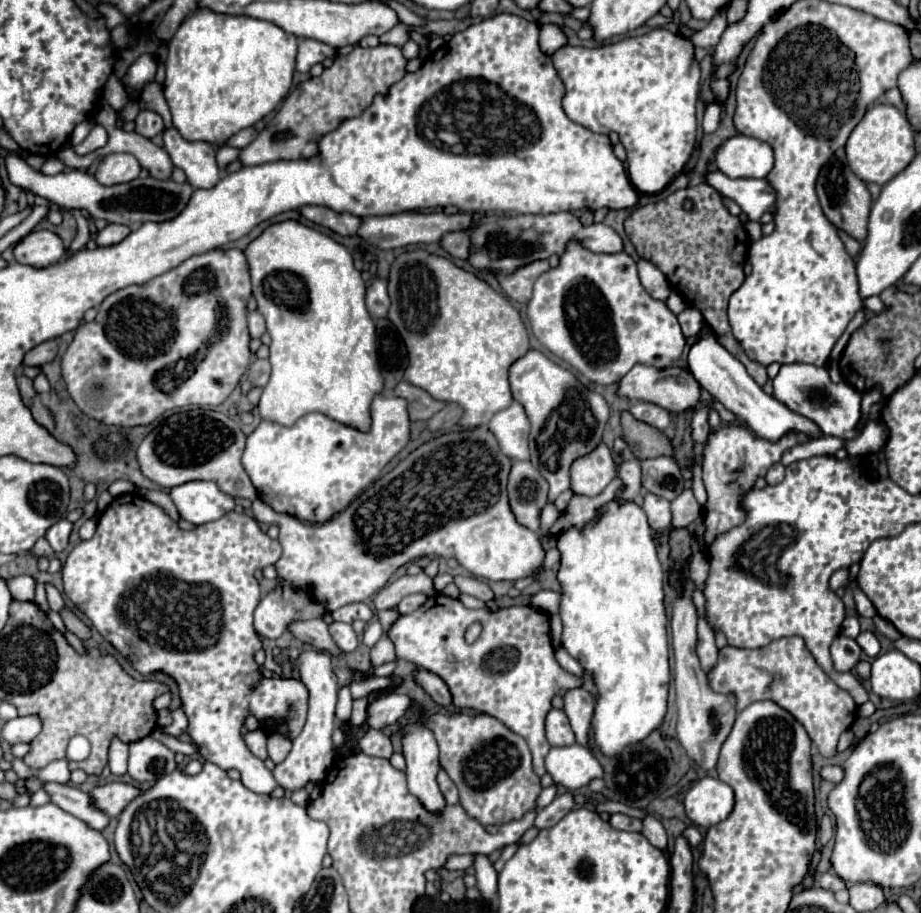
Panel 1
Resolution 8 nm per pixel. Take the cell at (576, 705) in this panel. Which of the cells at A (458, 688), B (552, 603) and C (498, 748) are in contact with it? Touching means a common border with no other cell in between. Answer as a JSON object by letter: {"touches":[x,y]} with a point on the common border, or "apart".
{"A":{"touches":[571,688]},"B":"apart","C":"apart"}

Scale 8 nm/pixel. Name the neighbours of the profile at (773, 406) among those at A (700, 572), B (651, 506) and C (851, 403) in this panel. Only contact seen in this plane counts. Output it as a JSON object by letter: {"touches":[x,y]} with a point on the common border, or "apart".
{"A":"apart","B":"apart","C":{"touches":[797,413]}}

